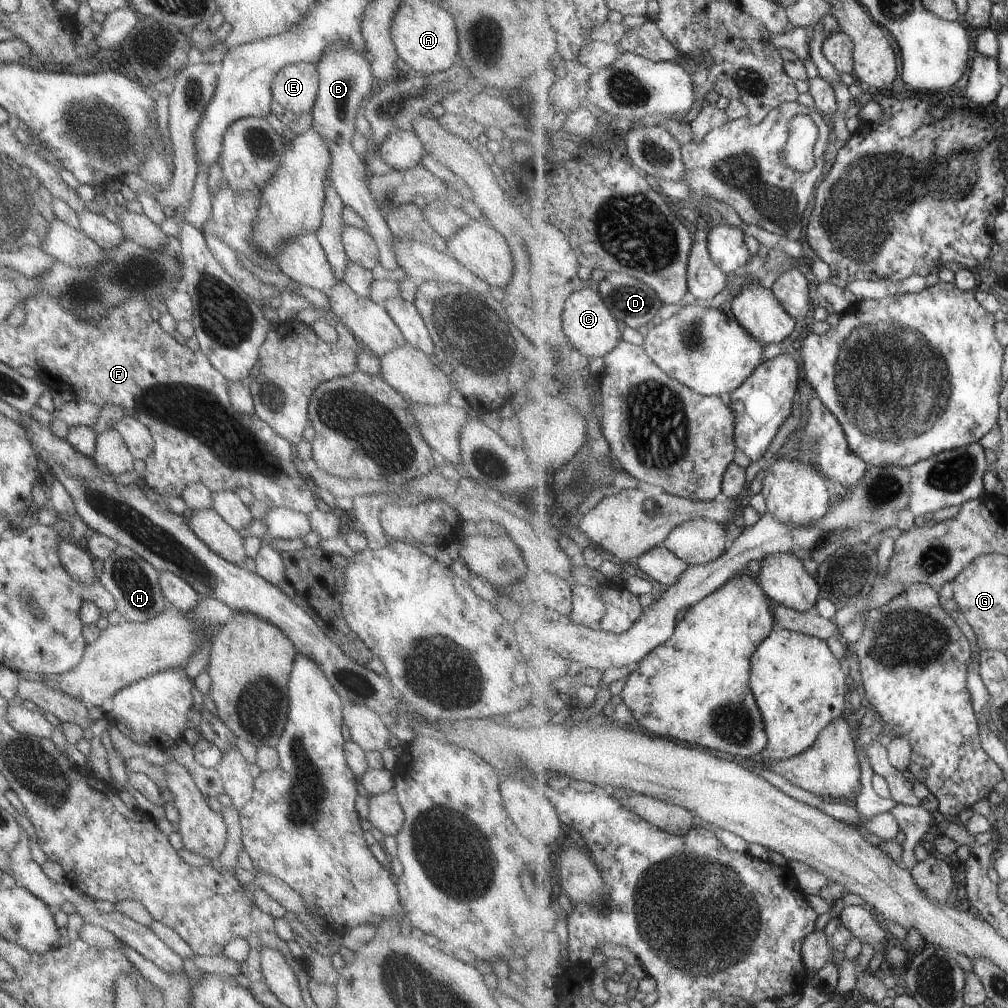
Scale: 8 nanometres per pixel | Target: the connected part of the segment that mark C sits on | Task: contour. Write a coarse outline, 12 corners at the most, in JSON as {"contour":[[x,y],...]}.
{"contour":[[598,289],[570,294],[565,334],[586,357],[621,342],[617,319]]}

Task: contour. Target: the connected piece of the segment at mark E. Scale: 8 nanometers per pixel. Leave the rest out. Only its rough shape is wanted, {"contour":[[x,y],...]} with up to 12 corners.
{"contour":[[316,64],[282,66],[270,84],[273,103],[309,113]]}

